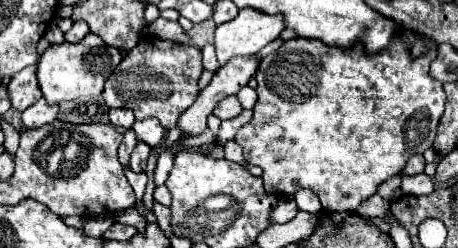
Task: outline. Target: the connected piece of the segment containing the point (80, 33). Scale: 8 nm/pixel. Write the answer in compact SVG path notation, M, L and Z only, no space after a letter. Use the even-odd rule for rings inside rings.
M79 20L79 22L73 22L73 28L65 34L65 40L67 42L81 42L87 34L89 34L89 26L85 24L85 20Z

